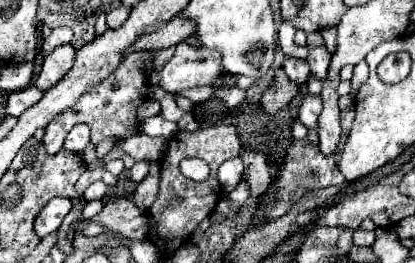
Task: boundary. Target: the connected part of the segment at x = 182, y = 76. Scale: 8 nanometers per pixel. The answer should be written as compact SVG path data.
M188 43L176 45L174 57L160 73L160 87L170 93L180 93L190 87L214 85L224 73L220 53L208 47L192 47Z

